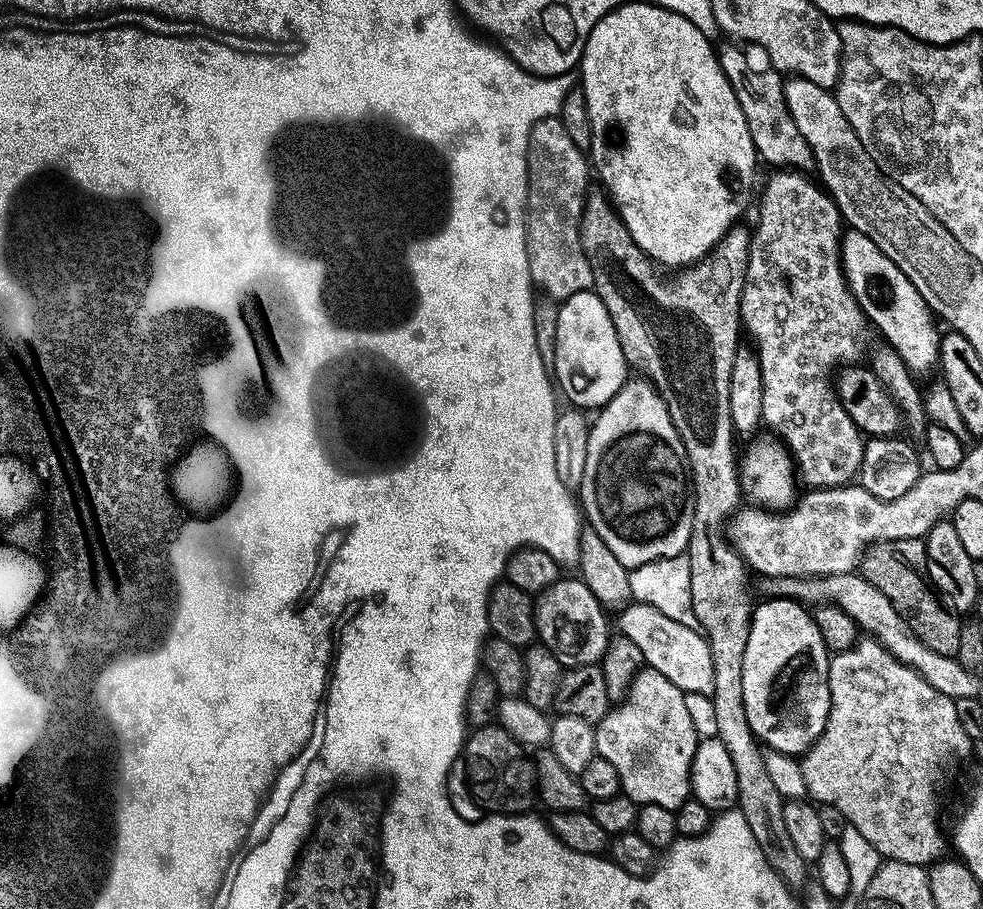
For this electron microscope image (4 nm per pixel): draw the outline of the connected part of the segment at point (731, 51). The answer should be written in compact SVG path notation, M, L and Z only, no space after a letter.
M726 42L726 45L719 47L718 59L742 106L757 157L763 163L765 160L768 164L776 164L772 166L787 166L792 170L807 169L807 164L809 167L813 163L812 152L798 126L794 126L794 118L786 106L783 77L771 67L771 59L765 48L756 44L745 43L741 46Z

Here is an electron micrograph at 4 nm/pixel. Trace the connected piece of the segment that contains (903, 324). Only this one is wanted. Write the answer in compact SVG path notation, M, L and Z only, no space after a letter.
M848 230L843 233L840 263L852 297L858 302L871 327L873 324L884 335L883 339L898 353L904 365L913 374L935 369L940 359L941 333L936 332L934 313L928 308L922 294L918 294L910 278L906 278L906 274L902 274L902 270L898 270L898 266L894 266L894 262L890 262L890 258L886 258L886 254L882 254L882 250L878 250L878 246L874 246L874 242L870 242L870 238L861 232Z

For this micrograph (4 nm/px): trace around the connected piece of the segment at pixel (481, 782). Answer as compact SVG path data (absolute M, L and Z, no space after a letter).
M480 728L476 733L465 739L462 749L462 764L464 772L468 775L468 788L472 796L485 809L488 814L510 816L513 813L524 814L534 804L534 789L536 783L536 769L533 761L524 757L525 749L520 746L513 747L513 752L508 749L510 737L503 728Z

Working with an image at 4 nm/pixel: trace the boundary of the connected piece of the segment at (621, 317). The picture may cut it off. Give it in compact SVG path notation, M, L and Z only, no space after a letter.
M592 190L584 198L584 216L580 219L580 242L590 270L594 272L594 291L602 298L614 322L614 330L620 339L624 357L633 369L641 368L644 371L641 373L656 385L656 390L666 402L670 418L686 446L695 498L694 526L686 553L690 562L691 608L694 610L697 625L711 647L711 657L714 661L715 686L711 697L717 715L716 738L726 746L734 765L735 781L738 782L737 809L746 818L747 825L750 826L751 833L754 834L755 841L771 868L779 874L788 888L798 892L803 889L806 879L810 876L810 868L808 862L798 854L790 834L787 833L784 812L786 801L766 771L763 751L751 732L743 702L742 664L753 611L747 590L748 567L728 538L722 535L722 525L737 511L741 503L739 500L742 500L738 479L738 452L736 454L732 449L734 429L730 414L730 370L738 354L736 343L739 342L740 336L742 337L740 295L744 285L750 239L749 229L740 227L729 228L716 247L696 263L669 275L672 276L669 280L660 280L653 261L632 241L630 232L612 207L609 197L603 191Z

